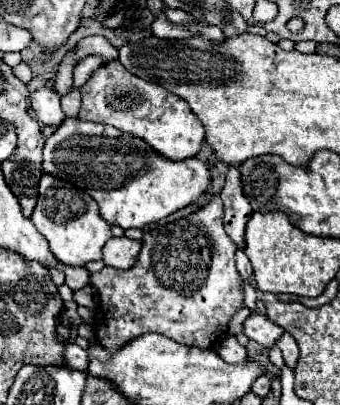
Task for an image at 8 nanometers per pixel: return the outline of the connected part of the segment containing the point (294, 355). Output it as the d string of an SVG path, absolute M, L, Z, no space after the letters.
M284 333L284 335L280 337L278 347L280 347L282 355L284 355L286 365L288 365L290 369L294 369L294 367L296 367L296 361L298 361L298 345L296 345L294 339L290 337L290 333Z

